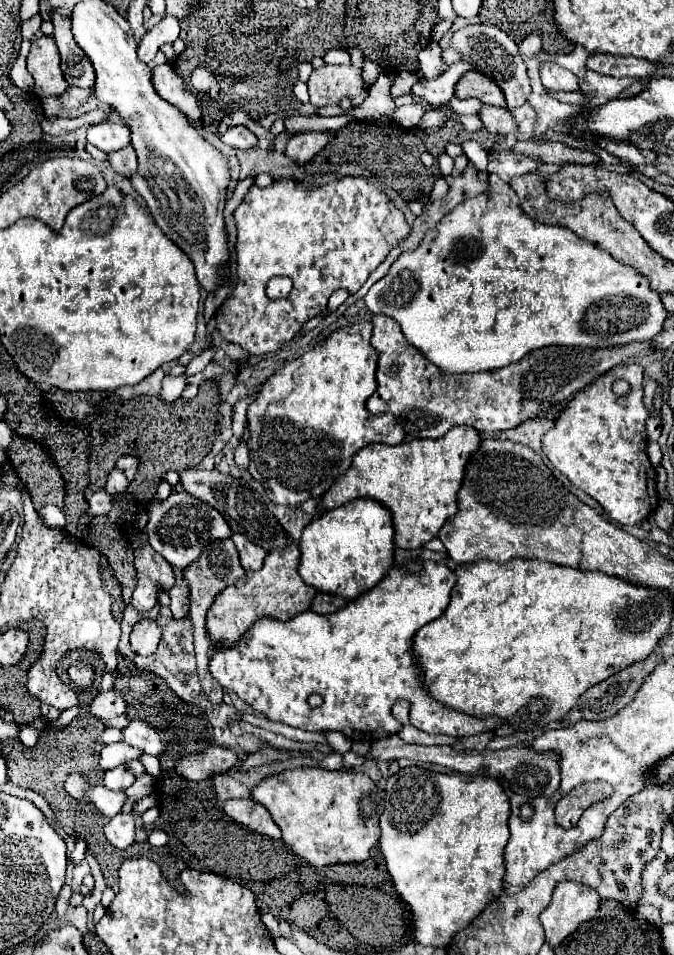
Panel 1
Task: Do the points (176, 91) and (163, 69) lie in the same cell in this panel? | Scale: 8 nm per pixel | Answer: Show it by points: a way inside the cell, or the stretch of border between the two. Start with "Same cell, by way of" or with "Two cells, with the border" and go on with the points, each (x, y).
Same cell, by way of (168, 82)

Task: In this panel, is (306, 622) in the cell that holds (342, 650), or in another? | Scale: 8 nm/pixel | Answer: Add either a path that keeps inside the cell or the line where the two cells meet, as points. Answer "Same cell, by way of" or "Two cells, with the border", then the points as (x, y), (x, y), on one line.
Same cell, by way of (333, 656)

